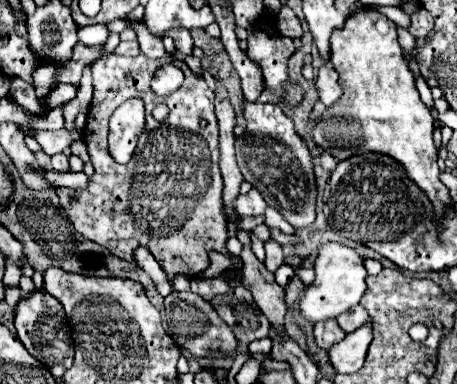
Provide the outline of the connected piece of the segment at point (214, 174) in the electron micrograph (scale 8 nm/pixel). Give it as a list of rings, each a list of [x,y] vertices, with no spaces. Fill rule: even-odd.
[[[110,54],[92,64],[92,76],[94,98],[88,110],[88,122],[82,130],[82,138],[88,146],[88,154],[96,172],[90,178],[90,186],[86,190],[78,190],[76,200],[70,200],[70,194],[66,196],[68,188],[58,192],[62,208],[84,238],[102,244],[112,254],[132,262],[132,250],[146,246],[160,262],[168,278],[174,278],[176,274],[190,278],[198,276],[208,266],[210,250],[228,254],[224,246],[228,234],[226,216],[222,214],[222,176],[218,168],[218,124],[214,114],[214,92],[206,86],[204,80],[196,78],[182,60],[174,60],[170,54],[160,60],[148,60],[142,54],[136,58]],[[174,62],[186,76],[182,88],[170,96],[156,96],[150,90],[154,72],[160,66]],[[126,72],[132,74],[132,80],[124,78]],[[136,96],[140,96],[140,100],[146,104],[146,130],[138,140],[134,158],[128,164],[118,164],[106,146],[108,120],[124,100]],[[156,104],[166,104],[170,108],[170,116],[162,124],[158,124],[150,114]],[[200,120],[206,120],[204,128],[200,126]],[[160,172],[174,172],[174,188],[184,184],[184,194],[166,194],[166,176]],[[134,178],[142,180],[146,190],[160,190],[164,194],[132,194]],[[164,250],[178,250],[180,256],[170,258],[168,266],[164,266]]]

